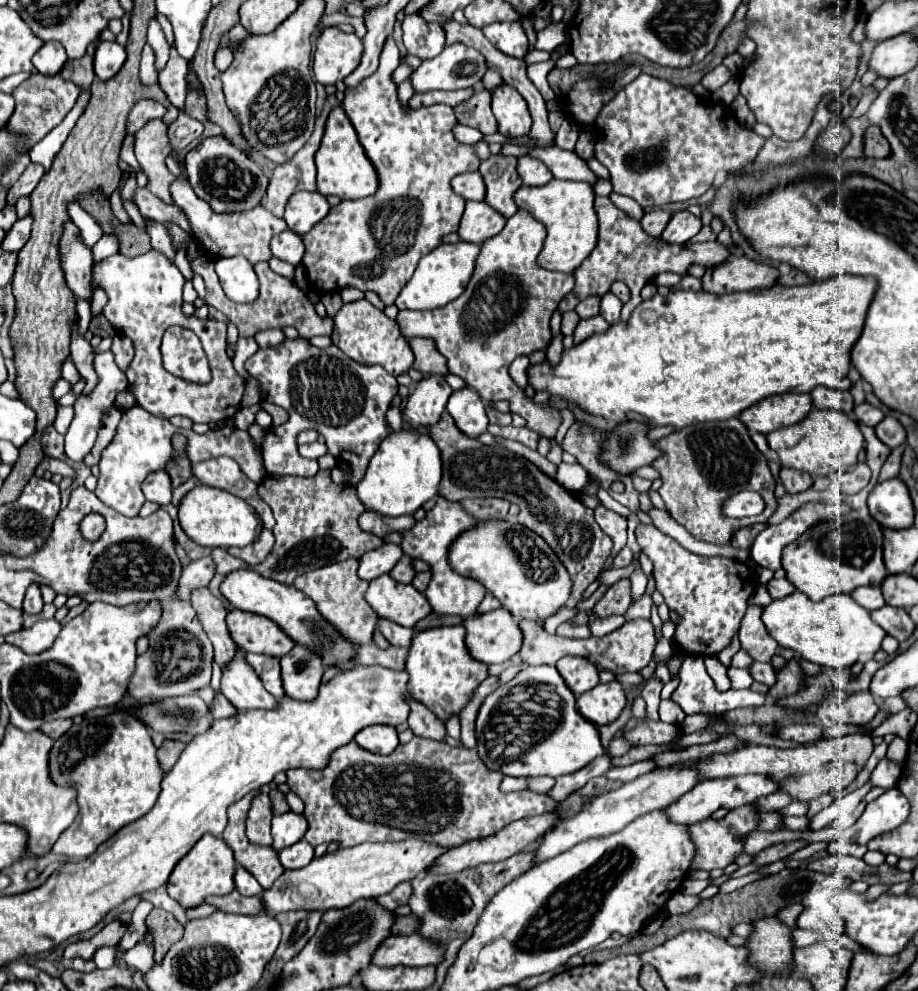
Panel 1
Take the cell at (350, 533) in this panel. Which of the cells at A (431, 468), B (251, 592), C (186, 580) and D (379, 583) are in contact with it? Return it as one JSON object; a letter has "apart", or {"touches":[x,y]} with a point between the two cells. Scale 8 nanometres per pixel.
{"A":{"touches":[358,498]},"B":{"touches":[261,575]},"C":{"touches":[213,562]},"D":"apart"}

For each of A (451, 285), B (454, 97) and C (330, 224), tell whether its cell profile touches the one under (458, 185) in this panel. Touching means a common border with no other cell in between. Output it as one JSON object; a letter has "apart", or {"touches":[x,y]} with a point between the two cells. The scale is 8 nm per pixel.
{"A":"apart","B":"apart","C":{"touches":[453,178]}}

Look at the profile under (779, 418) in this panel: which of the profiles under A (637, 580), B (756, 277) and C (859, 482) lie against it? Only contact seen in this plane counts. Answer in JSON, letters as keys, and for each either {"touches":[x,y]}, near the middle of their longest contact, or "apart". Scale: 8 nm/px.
{"A":"apart","B":"apart","C":"apart"}

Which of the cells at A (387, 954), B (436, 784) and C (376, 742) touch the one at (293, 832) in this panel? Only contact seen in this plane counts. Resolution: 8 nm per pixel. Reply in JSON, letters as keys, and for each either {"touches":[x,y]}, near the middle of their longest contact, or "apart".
{"A":"apart","B":{"touches":[307,824]},"C":"apart"}

